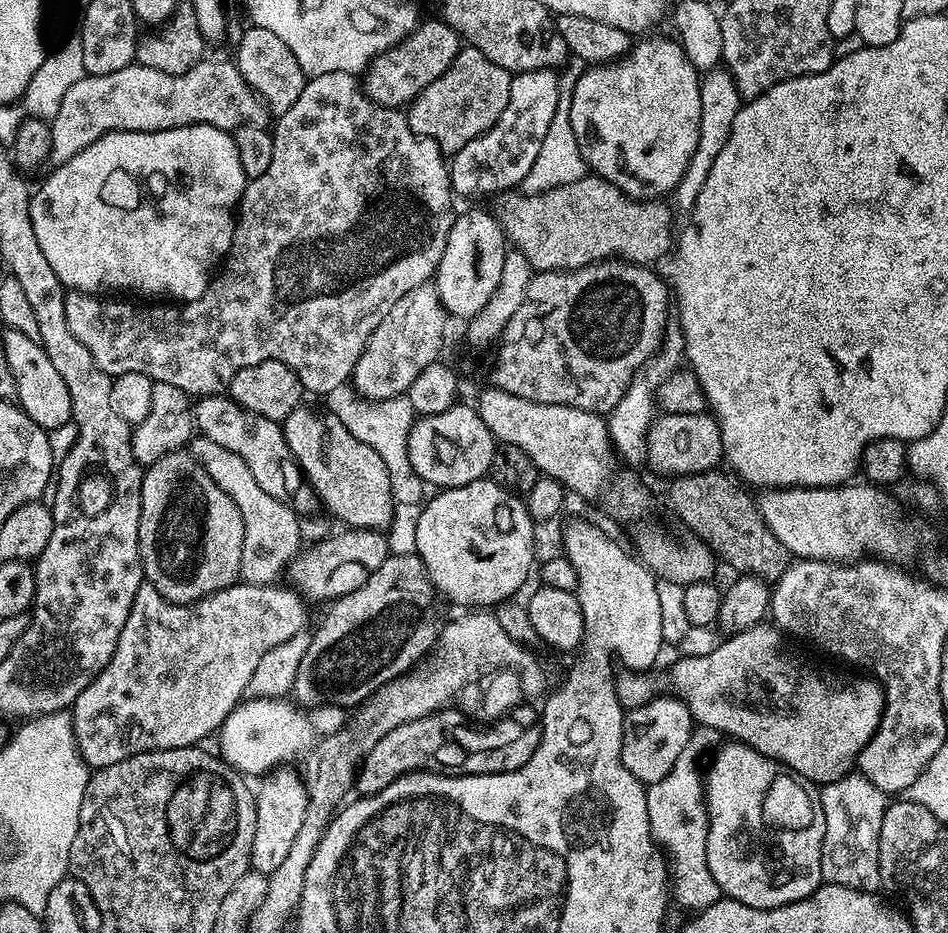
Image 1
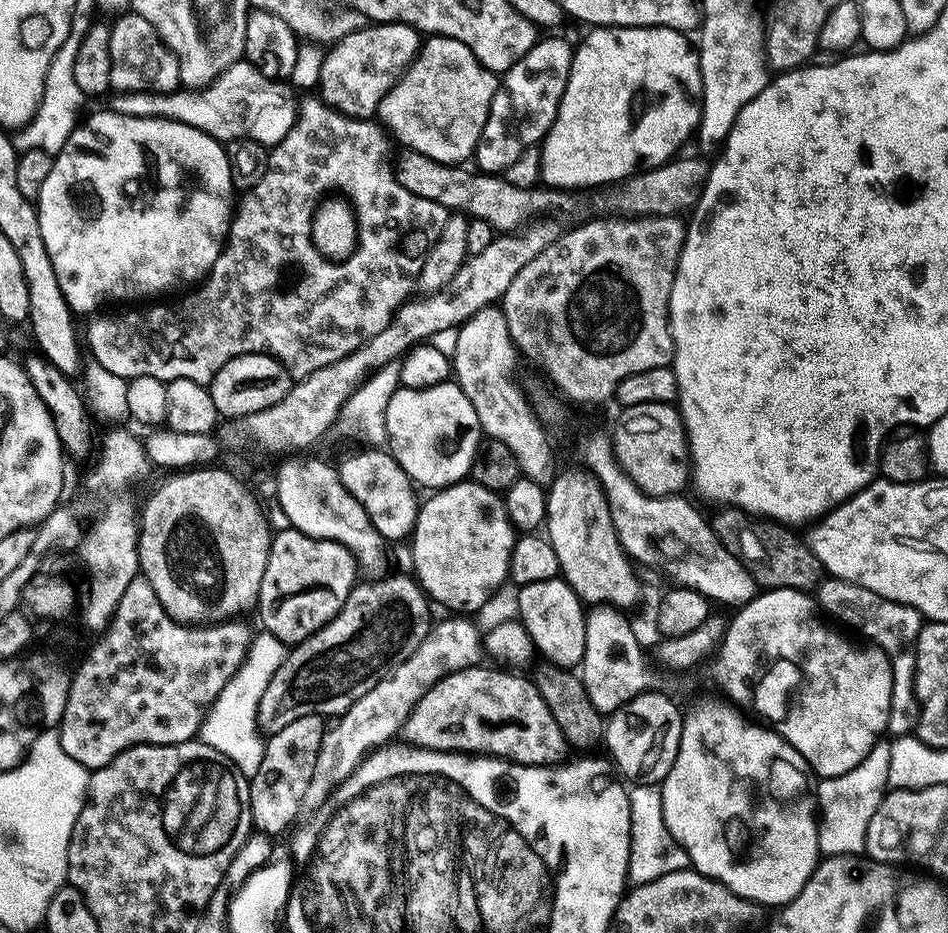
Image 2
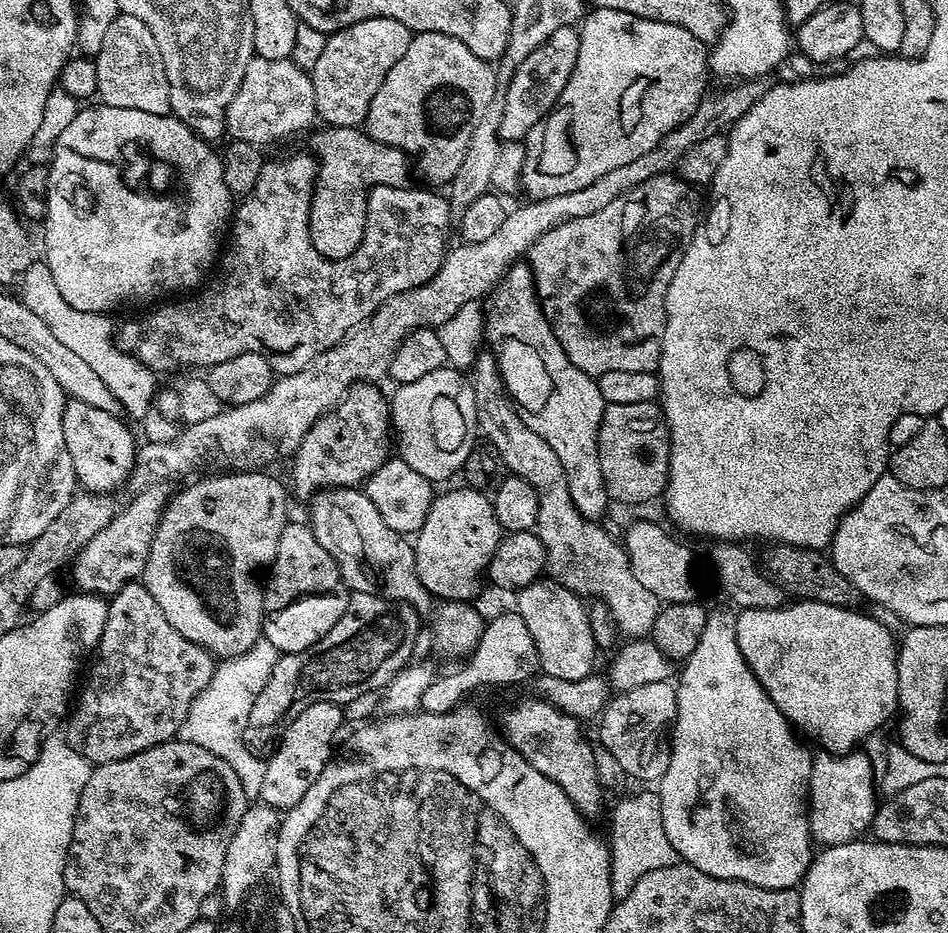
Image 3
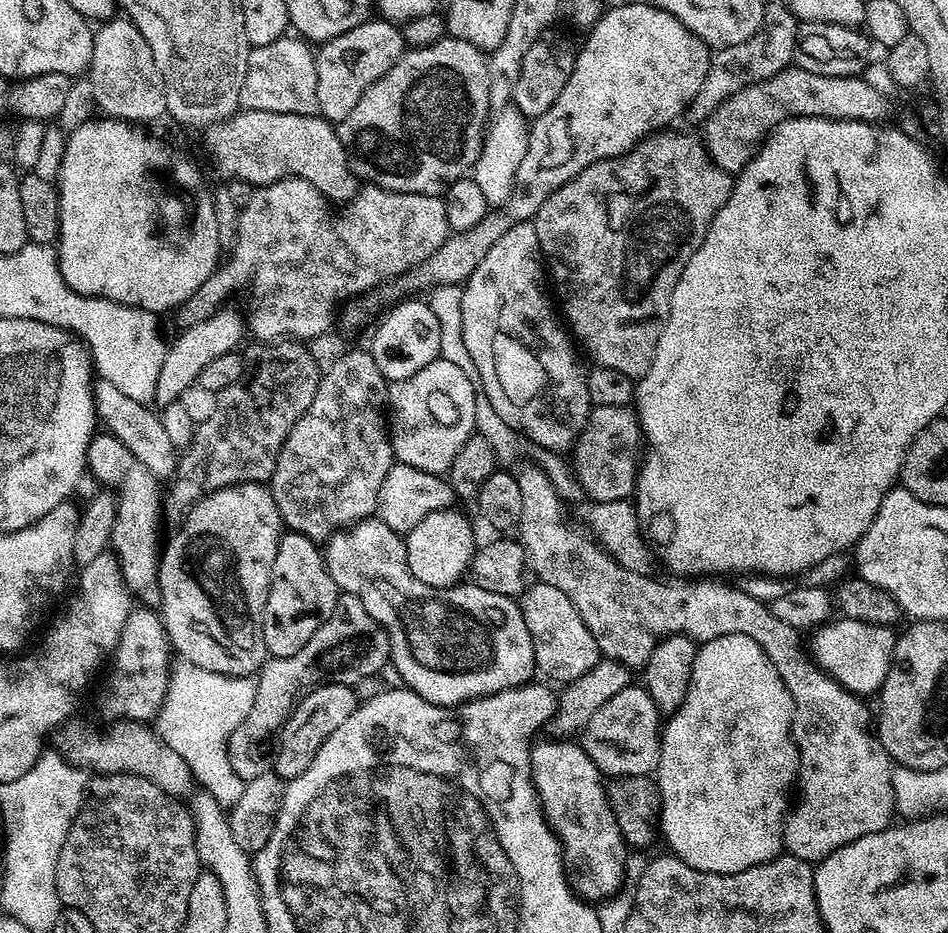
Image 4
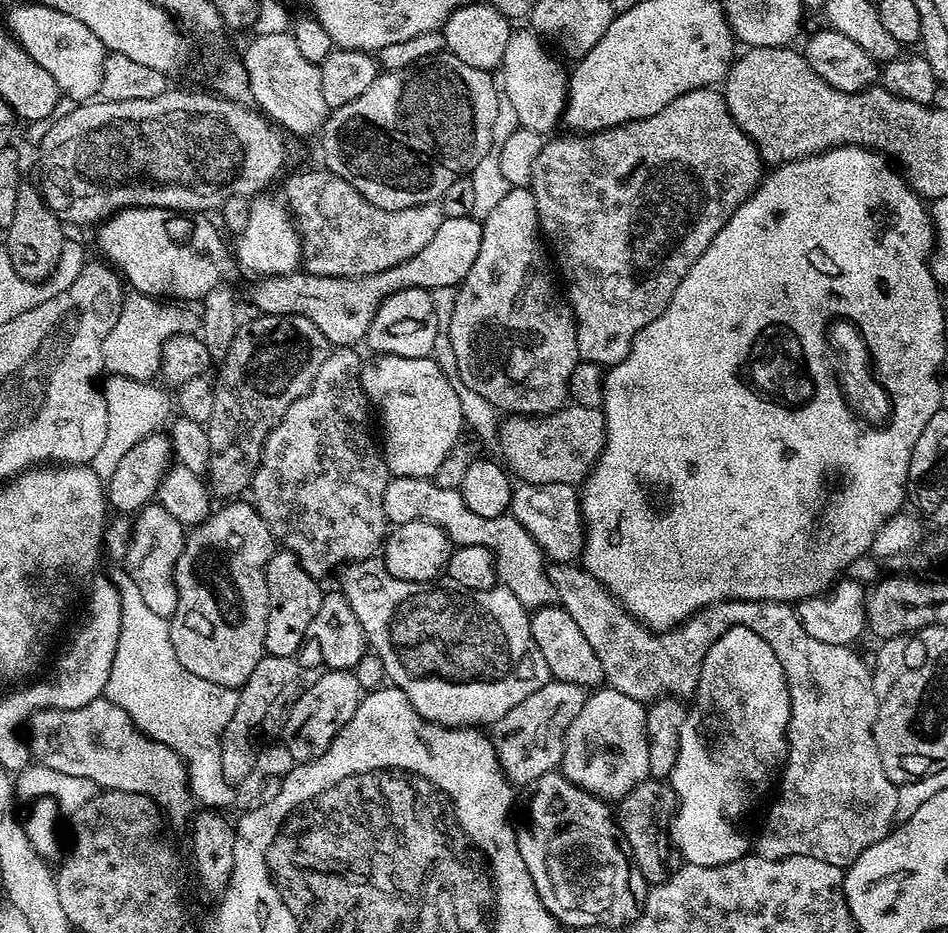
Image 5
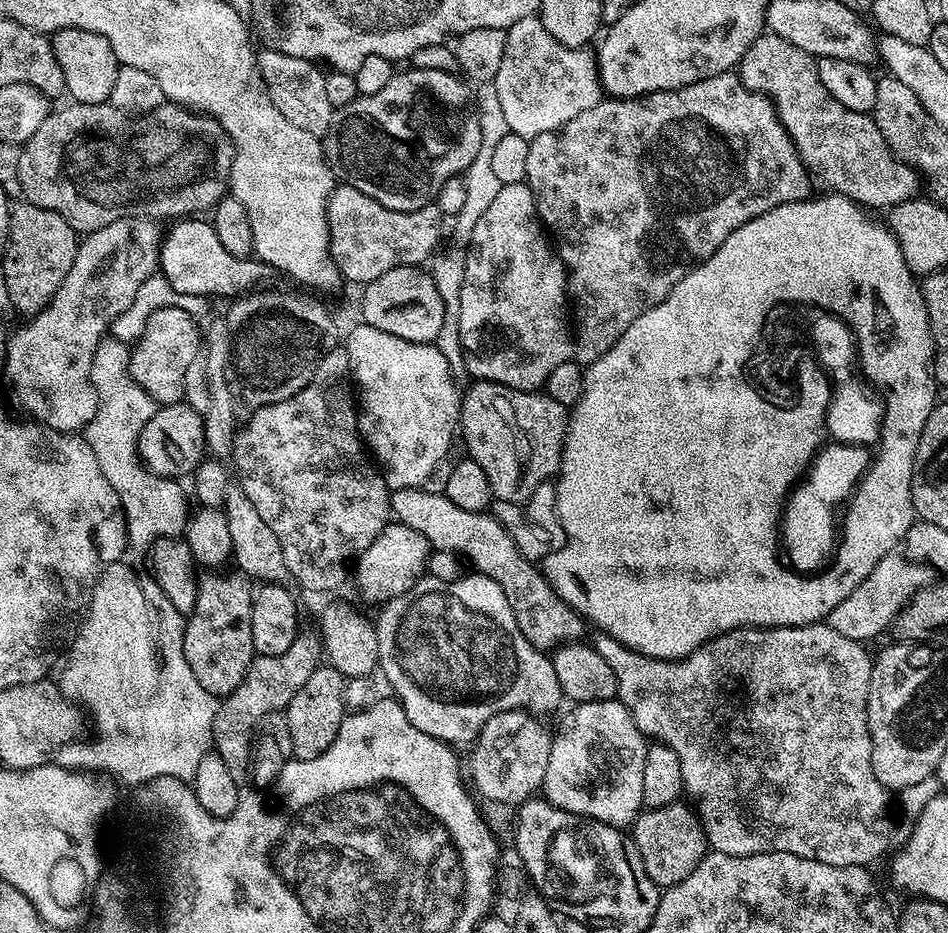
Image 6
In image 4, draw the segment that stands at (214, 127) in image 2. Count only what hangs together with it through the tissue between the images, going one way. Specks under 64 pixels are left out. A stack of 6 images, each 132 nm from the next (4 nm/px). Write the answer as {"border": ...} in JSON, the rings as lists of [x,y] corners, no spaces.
{"border":[[[285,34],[266,46],[252,48],[248,54],[246,82],[242,82],[241,105],[278,114],[317,115],[316,57],[313,49],[307,47],[311,48],[303,39]]]}

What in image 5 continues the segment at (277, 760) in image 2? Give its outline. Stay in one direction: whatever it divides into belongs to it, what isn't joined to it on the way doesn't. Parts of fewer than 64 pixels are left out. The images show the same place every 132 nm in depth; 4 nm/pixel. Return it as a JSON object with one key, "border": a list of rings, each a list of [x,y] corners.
{"border":[[[339,668],[333,672],[324,672],[322,678],[318,678],[292,703],[291,708],[287,709],[282,725],[282,733],[284,732],[282,742],[290,750],[293,761],[296,764],[305,764],[322,754],[326,754],[326,750],[330,750],[330,742],[334,742],[334,738],[344,729],[346,722],[350,722],[350,718],[354,718],[354,710],[358,710],[361,699],[362,689],[355,671]]]}

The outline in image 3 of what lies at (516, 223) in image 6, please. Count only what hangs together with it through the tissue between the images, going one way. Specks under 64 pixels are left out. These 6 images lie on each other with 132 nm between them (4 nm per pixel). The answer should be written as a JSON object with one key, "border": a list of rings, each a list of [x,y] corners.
{"border":[[[513,264],[499,284],[488,293],[483,339],[498,362],[504,391],[511,396],[512,403],[520,411],[522,422],[526,422],[526,426],[530,426],[530,430],[534,430],[534,434],[538,434],[538,438],[542,438],[546,446],[558,454],[558,462],[562,462],[562,470],[566,470],[566,482],[574,506],[585,518],[600,518],[596,516],[602,515],[610,507],[606,486],[602,482],[602,462],[598,462],[598,430],[602,426],[605,405],[602,390],[598,390],[596,377],[578,370],[578,366],[566,358],[566,350],[562,350],[550,322],[544,317],[544,308],[536,295],[531,264]]]}

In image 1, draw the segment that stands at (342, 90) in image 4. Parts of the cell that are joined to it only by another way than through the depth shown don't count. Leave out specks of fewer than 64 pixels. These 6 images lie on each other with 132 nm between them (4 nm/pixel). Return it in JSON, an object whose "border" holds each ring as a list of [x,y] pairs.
{"border":[[[425,19],[415,25],[407,40],[393,43],[388,52],[372,58],[362,76],[362,87],[369,100],[387,108],[403,109],[412,103],[434,78],[446,74],[462,47],[462,38],[443,19]]]}

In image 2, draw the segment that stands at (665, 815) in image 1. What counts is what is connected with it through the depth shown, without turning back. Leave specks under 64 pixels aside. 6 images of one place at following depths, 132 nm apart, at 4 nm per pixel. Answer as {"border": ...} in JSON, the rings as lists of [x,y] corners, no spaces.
{"border":[[[632,784],[628,788],[630,802],[630,862],[628,878],[633,885],[649,884],[662,874],[674,874],[689,867],[688,852],[674,838],[663,814],[659,787],[650,784]]]}

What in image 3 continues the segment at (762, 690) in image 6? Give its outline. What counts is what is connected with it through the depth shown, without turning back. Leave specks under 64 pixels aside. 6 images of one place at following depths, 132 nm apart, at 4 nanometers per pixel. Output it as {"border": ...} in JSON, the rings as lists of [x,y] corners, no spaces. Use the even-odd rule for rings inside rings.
{"border":[[[491,351],[478,352],[470,369],[470,379],[477,429],[483,439],[495,446],[498,454],[502,454],[502,462],[506,462],[509,473],[526,478],[526,482],[534,486],[534,494],[538,494],[538,522],[534,531],[546,550],[547,575],[581,598],[596,596],[592,598],[608,608],[621,637],[647,637],[662,603],[634,578],[625,545],[619,539],[616,541],[606,529],[599,528],[596,525],[599,523],[585,518],[574,506],[566,482],[566,470],[562,470],[558,454],[554,454],[554,450],[550,450],[550,446],[546,446],[546,442],[538,438],[526,422],[522,422],[520,411],[504,391],[502,374]],[[823,750],[815,753],[812,762],[812,777],[808,779],[808,821],[812,839],[817,845],[831,846],[859,840],[871,829],[872,820],[878,807],[878,772],[872,767],[867,751],[853,750],[843,754],[833,754]]]}

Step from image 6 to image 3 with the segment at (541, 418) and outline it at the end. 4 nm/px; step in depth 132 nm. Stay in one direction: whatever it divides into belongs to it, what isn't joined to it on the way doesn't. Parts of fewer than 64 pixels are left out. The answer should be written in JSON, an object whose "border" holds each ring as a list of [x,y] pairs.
{"border":[[[638,402],[631,406],[618,406],[617,404],[605,404],[602,414],[602,426],[598,430],[598,462],[602,462],[602,482],[606,486],[606,494],[609,501],[620,504],[648,504],[651,500],[659,501],[663,497],[665,488],[668,487],[668,475],[670,474],[670,434],[668,423],[664,420],[664,413],[656,402]]]}

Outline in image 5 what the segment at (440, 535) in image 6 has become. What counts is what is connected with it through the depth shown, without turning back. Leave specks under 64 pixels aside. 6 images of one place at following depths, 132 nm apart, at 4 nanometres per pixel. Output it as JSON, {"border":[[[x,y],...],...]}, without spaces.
{"border":[[[392,476],[388,481],[386,486],[386,494],[382,494],[382,506],[386,510],[386,518],[388,519],[389,525],[395,526],[398,524],[405,524],[407,520],[425,520],[430,522],[434,526],[438,526],[444,533],[447,534],[449,541],[453,545],[459,546],[461,544],[473,544],[474,546],[486,546],[491,550],[493,556],[496,557],[496,579],[499,581],[503,587],[506,587],[510,590],[510,594],[514,594],[514,598],[518,598],[518,602],[522,602],[522,606],[529,610],[535,610],[538,608],[546,608],[557,603],[556,599],[556,588],[550,582],[548,577],[549,565],[546,563],[546,557],[542,549],[539,548],[538,542],[531,537],[526,530],[525,526],[522,526],[515,520],[515,518],[509,514],[499,516],[498,518],[482,518],[479,514],[474,514],[474,510],[470,510],[470,506],[464,504],[464,499],[462,494],[455,488],[447,488],[446,486],[438,486],[435,479],[432,478],[406,478],[405,476]]]}

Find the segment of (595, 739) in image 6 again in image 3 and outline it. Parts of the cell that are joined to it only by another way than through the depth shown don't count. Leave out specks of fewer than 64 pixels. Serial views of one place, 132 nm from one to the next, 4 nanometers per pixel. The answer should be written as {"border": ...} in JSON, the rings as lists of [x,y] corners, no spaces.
{"border":[[[650,682],[650,686],[638,686],[638,690],[630,690],[613,695],[604,705],[599,717],[599,743],[614,758],[618,758],[622,770],[633,781],[659,781],[666,774],[666,766],[670,762],[672,741],[670,733],[676,719],[676,684],[672,682]]]}

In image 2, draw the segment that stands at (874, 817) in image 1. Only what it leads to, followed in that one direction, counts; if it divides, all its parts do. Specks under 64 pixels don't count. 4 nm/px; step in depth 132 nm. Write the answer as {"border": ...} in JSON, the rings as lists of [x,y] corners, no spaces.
{"border":[[[882,738],[854,766],[854,770],[846,770],[846,774],[826,776],[814,788],[816,807],[818,809],[818,846],[825,857],[859,856],[866,846],[866,829],[870,827],[870,818],[874,818],[874,810],[882,802],[884,793],[889,791],[888,775],[890,774],[891,743]]]}

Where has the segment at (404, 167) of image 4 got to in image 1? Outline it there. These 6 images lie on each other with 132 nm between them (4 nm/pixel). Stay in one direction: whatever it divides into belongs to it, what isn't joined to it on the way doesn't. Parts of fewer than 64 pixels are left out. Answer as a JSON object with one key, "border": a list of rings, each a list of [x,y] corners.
{"border":[[[471,46],[461,47],[454,62],[422,94],[418,94],[411,104],[407,105],[406,115],[410,126],[420,136],[438,142],[440,151],[455,154],[466,146],[466,142],[476,140],[484,132],[489,132],[502,118],[506,102],[510,102],[510,82],[513,73],[502,66],[490,62],[486,54]]]}

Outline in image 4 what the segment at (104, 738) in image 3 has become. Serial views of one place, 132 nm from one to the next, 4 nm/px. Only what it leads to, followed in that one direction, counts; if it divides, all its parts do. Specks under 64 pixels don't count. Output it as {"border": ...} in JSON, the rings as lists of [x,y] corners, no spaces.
{"border":[[[136,606],[129,612],[126,618],[126,626],[122,626],[122,634],[120,640],[116,644],[115,652],[111,653],[110,665],[112,669],[108,672],[108,681],[104,684],[104,689],[100,692],[100,716],[104,720],[112,720],[108,722],[152,722],[155,721],[156,716],[160,712],[162,702],[166,698],[166,690],[168,689],[168,677],[174,667],[174,656],[170,651],[170,645],[168,642],[168,635],[164,629],[164,621],[160,619],[159,611],[153,610],[148,606]]]}

